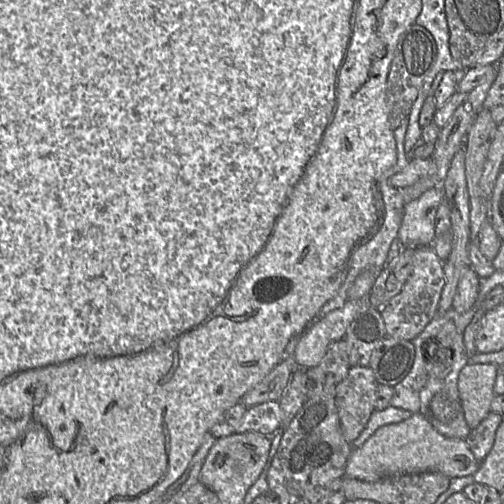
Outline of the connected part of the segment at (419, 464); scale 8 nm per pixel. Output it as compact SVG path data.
M418 412L404 421L379 428L361 447L352 449L345 475L365 482L424 472L438 472L449 478L457 478L474 475L479 466L480 462L465 440L445 437L425 415Z

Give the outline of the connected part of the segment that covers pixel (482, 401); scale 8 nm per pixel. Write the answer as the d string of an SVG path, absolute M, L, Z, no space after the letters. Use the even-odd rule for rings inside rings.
M494 364L465 365L458 377L458 391L465 420L475 429L491 412L491 402L496 395L494 384L498 366Z

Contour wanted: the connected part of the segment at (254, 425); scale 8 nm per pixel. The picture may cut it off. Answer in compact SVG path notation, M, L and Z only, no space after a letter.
M267 401L247 408L235 433L257 432L271 436L280 432L280 408L278 401Z

